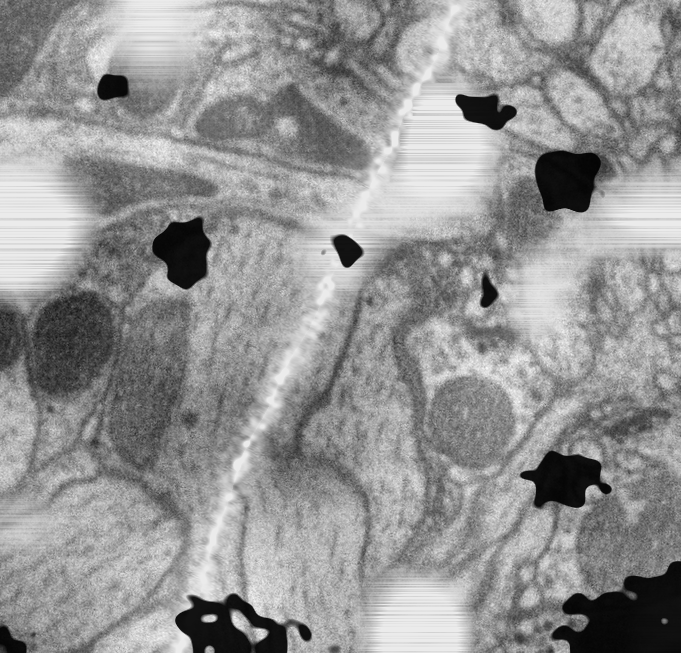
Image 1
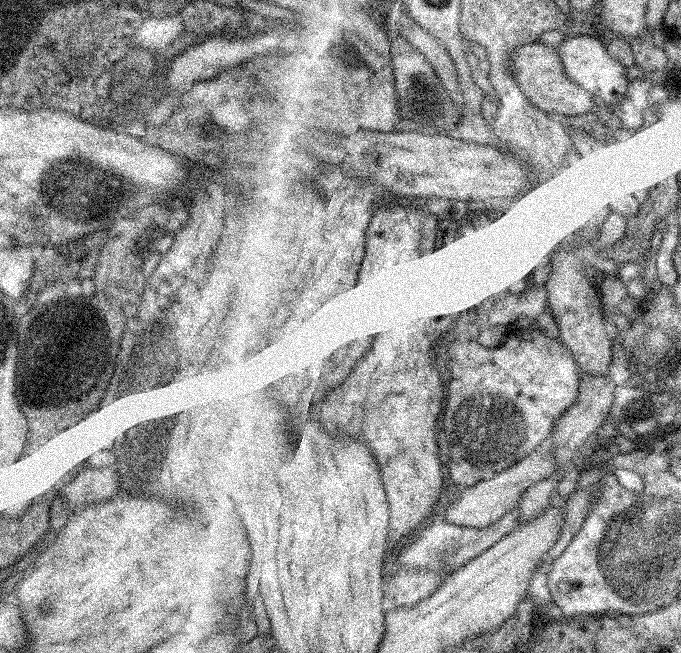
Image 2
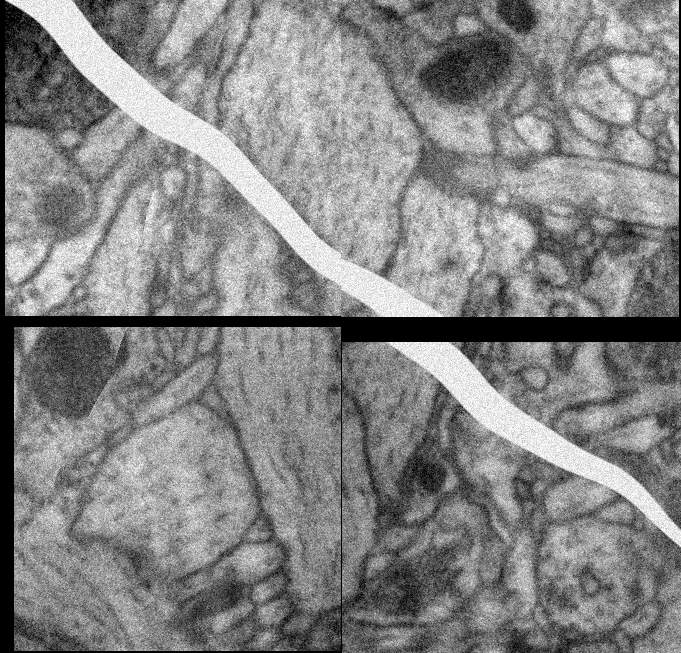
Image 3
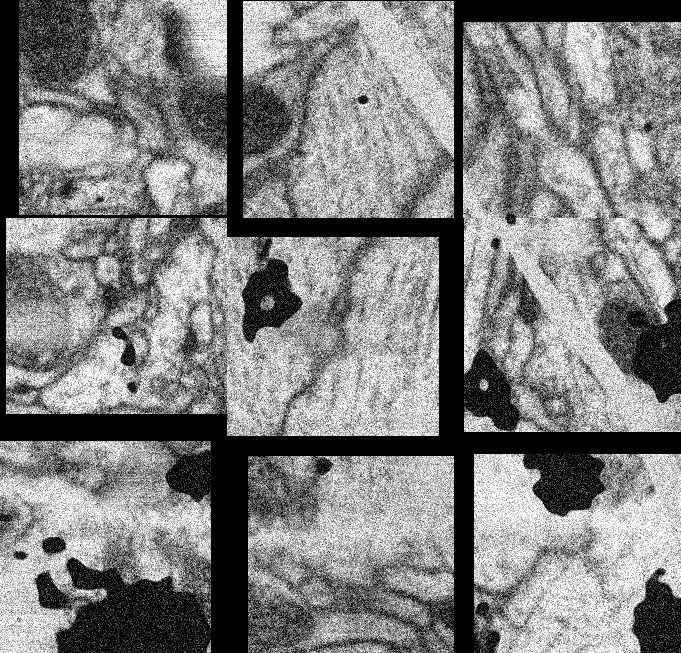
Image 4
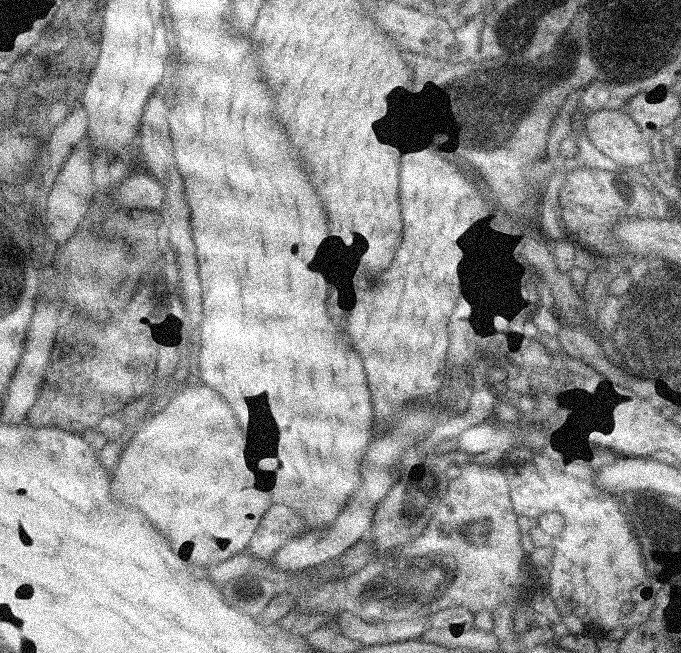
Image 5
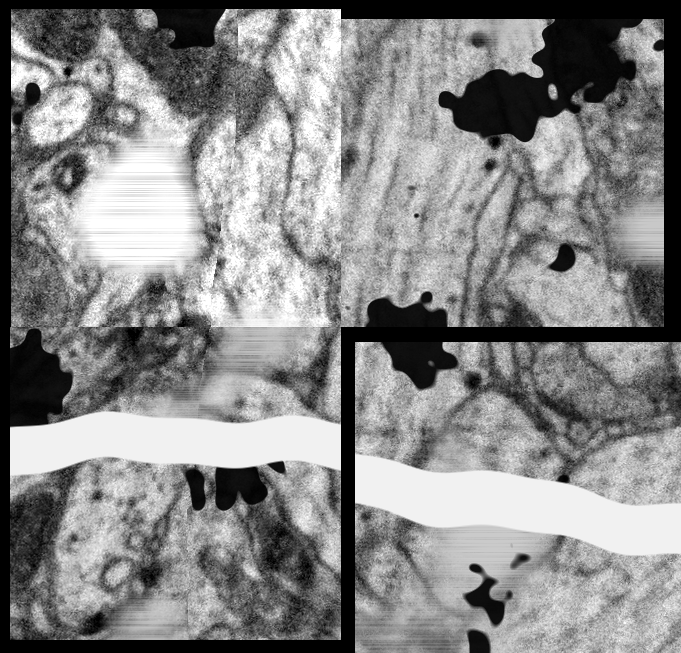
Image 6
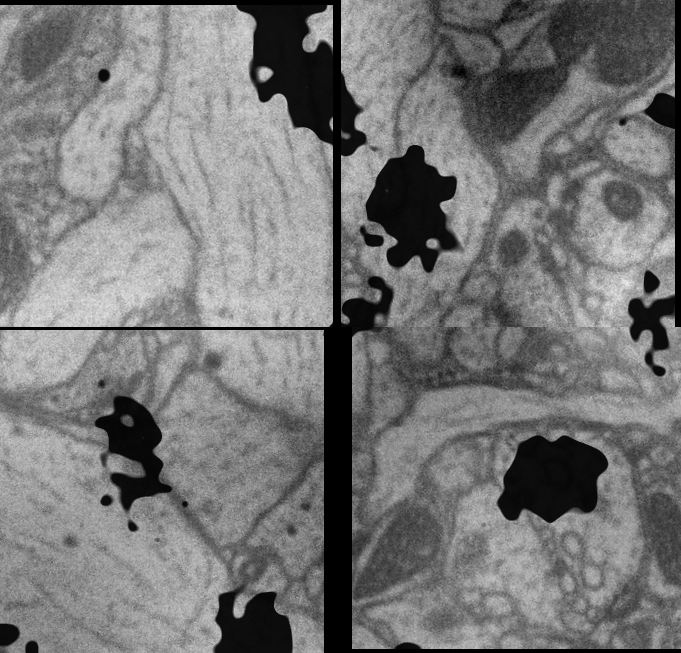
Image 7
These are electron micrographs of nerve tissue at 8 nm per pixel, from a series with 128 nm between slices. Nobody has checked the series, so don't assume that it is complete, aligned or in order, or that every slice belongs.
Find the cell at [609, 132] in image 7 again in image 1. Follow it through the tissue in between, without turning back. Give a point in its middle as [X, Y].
[521, 109]

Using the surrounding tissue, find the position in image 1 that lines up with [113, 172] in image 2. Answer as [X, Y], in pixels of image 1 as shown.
[125, 167]

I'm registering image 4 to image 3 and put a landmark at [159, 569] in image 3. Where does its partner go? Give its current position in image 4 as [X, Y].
[535, 600]

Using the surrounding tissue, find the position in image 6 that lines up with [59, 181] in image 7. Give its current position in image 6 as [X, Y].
[595, 203]

